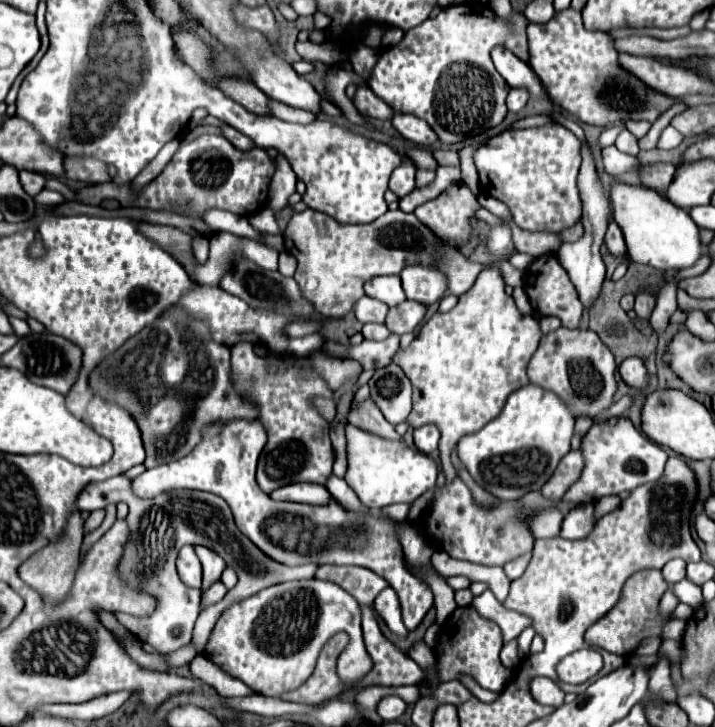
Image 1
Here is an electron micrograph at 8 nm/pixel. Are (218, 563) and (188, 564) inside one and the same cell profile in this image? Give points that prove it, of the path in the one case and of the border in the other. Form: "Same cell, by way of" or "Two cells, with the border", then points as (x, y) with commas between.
Two cells, with the border (195, 546), (196, 554), (198, 555), (199, 561), (202, 563), (203, 568), (203, 582), (201, 588)

